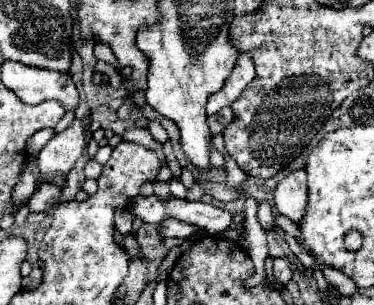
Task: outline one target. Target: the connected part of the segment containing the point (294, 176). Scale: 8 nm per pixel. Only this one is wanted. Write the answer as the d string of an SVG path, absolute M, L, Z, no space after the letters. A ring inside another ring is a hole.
M306 171L290 173L280 185L274 189L274 201L282 215L300 223L304 211L308 209L308 185L306 185Z

